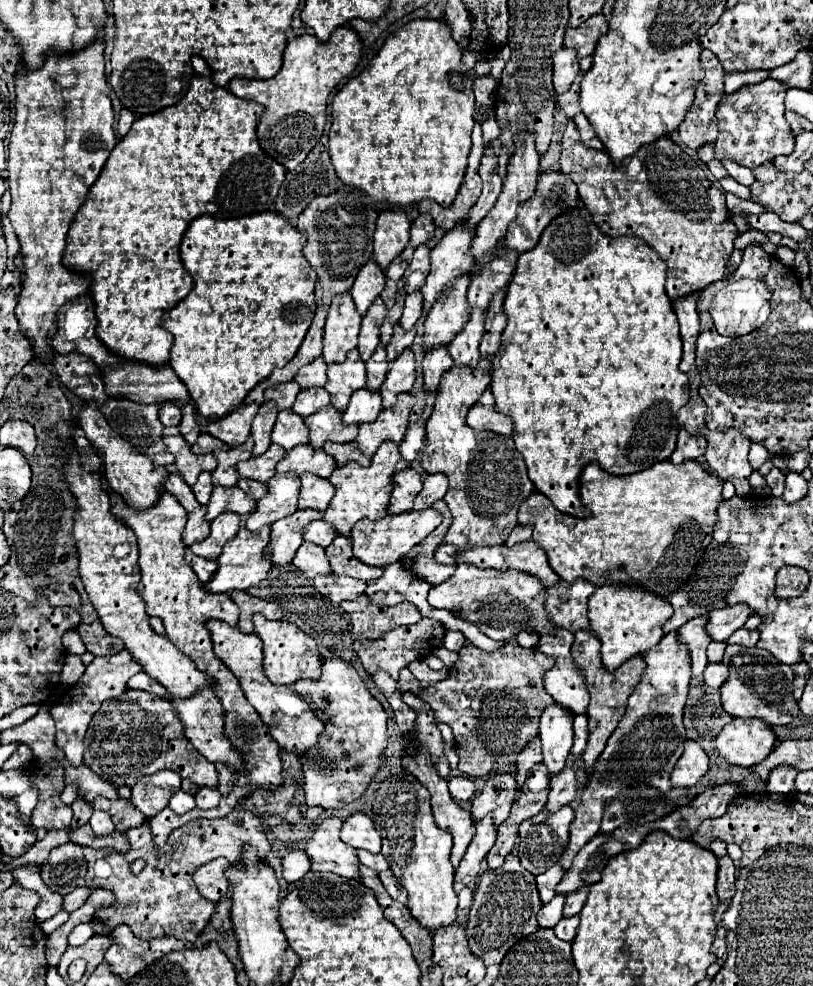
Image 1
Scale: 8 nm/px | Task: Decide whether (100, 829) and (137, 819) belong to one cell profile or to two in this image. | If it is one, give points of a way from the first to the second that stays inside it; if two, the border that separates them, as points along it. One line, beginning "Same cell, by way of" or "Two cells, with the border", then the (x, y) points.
Two cells, with the border (94, 810), (102, 810), (108, 812), (109, 816), (113, 819), (113, 824), (115, 825), (116, 831)

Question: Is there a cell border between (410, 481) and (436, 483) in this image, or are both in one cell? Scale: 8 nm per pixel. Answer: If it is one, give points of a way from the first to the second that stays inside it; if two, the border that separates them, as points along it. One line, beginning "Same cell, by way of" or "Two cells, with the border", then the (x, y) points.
Two cells, with the border (414, 511), (414, 501), (416, 500), (417, 494), (422, 490), (423, 487), (423, 476)

